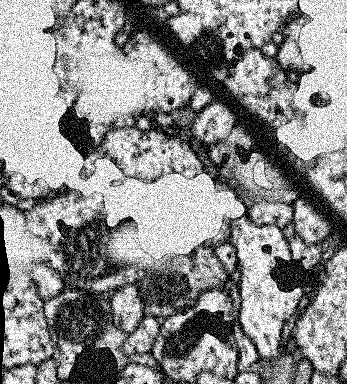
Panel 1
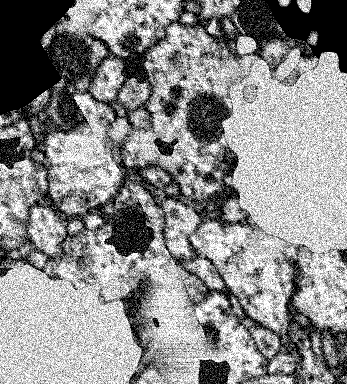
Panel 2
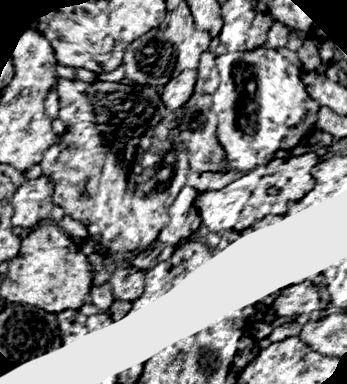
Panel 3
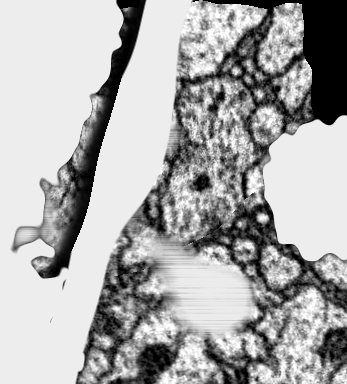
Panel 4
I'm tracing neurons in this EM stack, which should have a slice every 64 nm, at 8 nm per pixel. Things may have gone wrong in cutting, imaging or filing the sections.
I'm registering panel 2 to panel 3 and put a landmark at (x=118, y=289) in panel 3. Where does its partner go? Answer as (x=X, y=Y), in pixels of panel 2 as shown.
(x=133, y=136)

